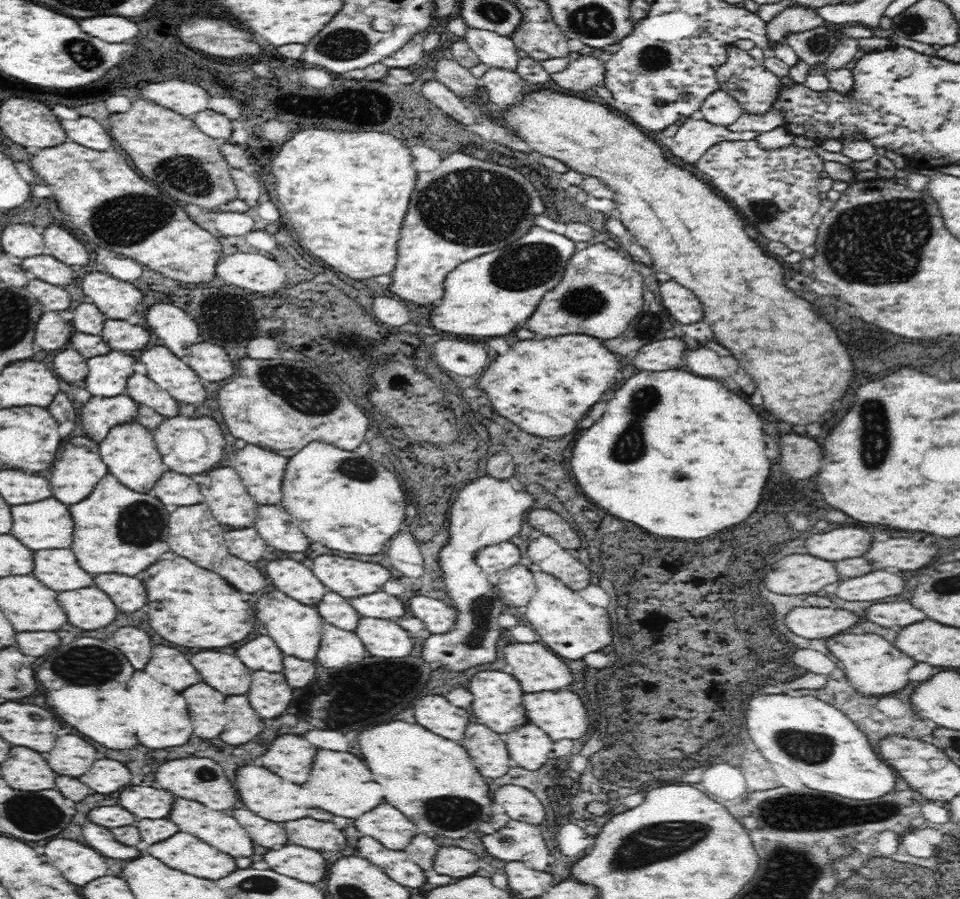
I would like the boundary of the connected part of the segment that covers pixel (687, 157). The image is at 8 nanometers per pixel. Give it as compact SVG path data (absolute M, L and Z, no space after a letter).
M686 118L680 122L680 130L672 138L670 152L674 154L674 158L684 160L686 164L696 164L702 158L702 154L706 154L718 142L724 140L748 142L748 140L756 140L758 136L760 132L730 132L730 128L712 126L706 120Z

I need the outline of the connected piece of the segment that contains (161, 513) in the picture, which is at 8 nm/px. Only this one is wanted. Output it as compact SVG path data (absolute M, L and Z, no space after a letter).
M104 476L94 492L70 508L74 524L72 550L80 568L88 574L126 574L138 576L158 560L170 556L170 508L154 494L140 494L126 488L116 476Z

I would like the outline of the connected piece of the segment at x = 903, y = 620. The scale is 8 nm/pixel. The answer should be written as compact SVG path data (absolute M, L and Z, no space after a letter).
M884 602L884 604L870 606L866 610L866 620L884 628L892 628L892 626L904 628L904 626L926 620L926 616L922 610L914 608L910 602Z

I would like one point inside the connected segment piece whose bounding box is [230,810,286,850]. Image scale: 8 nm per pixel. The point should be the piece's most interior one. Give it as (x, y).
(263, 832)

